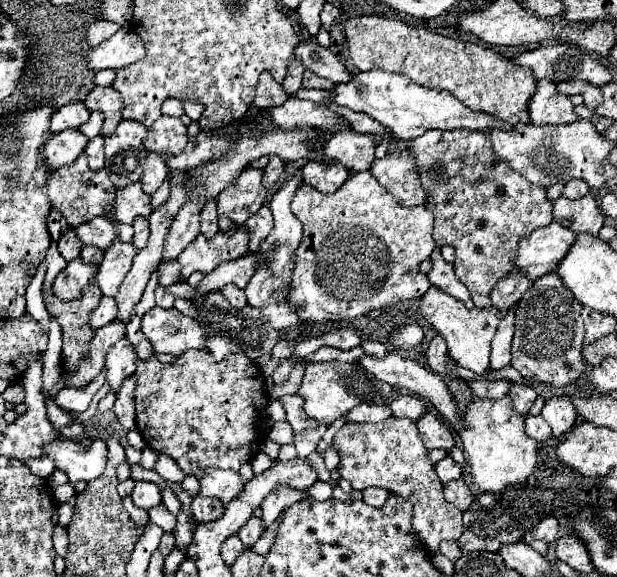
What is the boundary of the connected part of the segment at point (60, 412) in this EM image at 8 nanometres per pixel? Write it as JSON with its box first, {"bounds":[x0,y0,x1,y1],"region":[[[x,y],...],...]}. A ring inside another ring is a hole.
{"bounds":[46,400,76,438],"region":[[[46,400],[46,408],[48,408],[48,420],[52,425],[54,431],[58,435],[58,438],[61,437],[58,431],[69,424],[69,422],[75,422],[76,419],[73,419],[70,414],[68,415],[67,411],[60,408],[54,400]]]}

